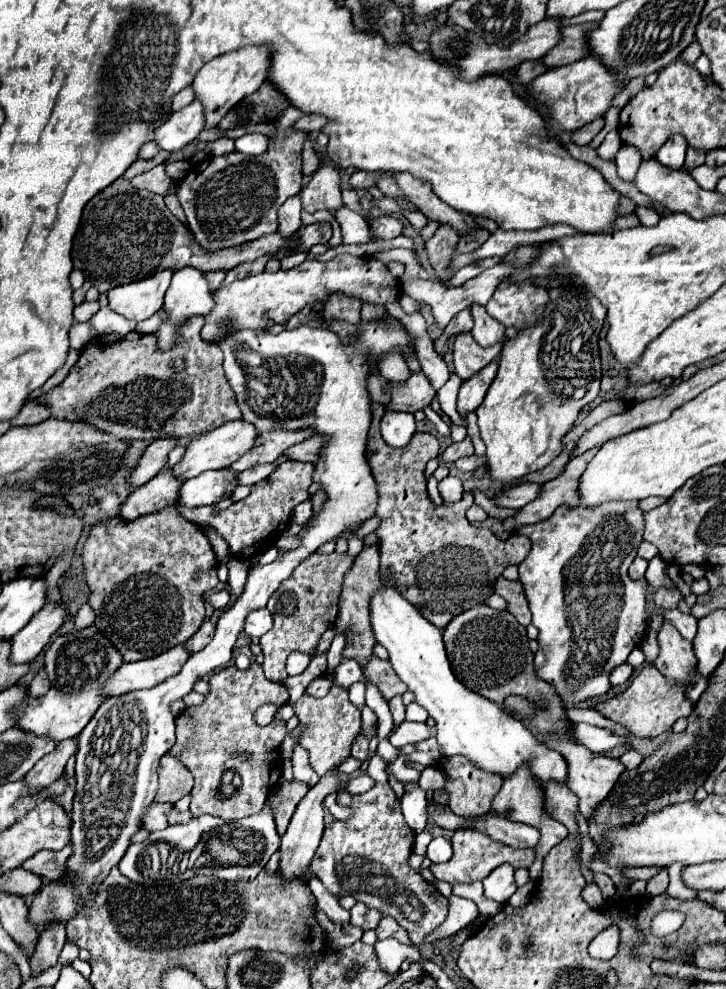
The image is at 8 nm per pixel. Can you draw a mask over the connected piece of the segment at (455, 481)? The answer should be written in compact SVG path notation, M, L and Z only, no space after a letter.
M446 477L444 481L440 481L438 483L438 489L440 489L440 495L444 497L444 501L446 503L456 503L456 501L460 501L462 499L462 493L464 493L464 489L462 489L462 481L458 479L458 477Z

